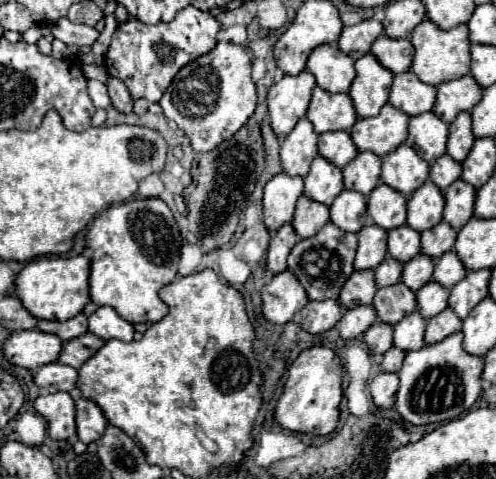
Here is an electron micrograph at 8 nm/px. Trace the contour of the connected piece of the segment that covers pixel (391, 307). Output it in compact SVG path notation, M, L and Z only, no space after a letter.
M398 282L394 286L380 288L374 296L372 306L376 308L382 322L396 324L406 314L416 310L416 292L412 292L404 282Z

